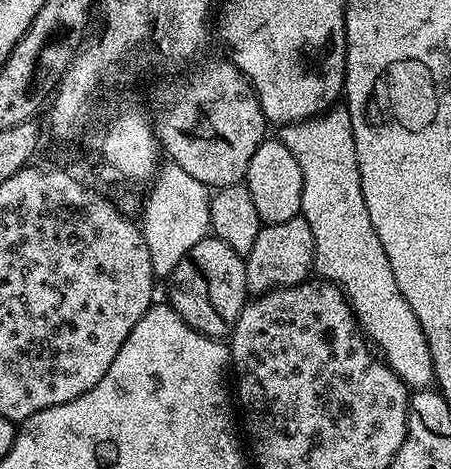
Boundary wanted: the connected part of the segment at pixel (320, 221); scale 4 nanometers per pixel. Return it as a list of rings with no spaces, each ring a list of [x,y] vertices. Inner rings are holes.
[[[318,116],[312,117],[310,121],[294,121],[292,125],[282,126],[277,133],[278,140],[283,141],[285,147],[289,147],[293,159],[297,159],[297,167],[301,167],[301,216],[309,223],[309,231],[313,231],[314,272],[320,273],[318,276],[324,282],[338,285],[342,289],[343,296],[351,302],[351,310],[355,312],[363,336],[378,350],[387,366],[412,390],[428,388],[435,380],[429,343],[425,339],[425,331],[421,331],[417,315],[413,315],[413,307],[409,307],[405,295],[401,295],[397,287],[397,279],[393,279],[393,267],[389,267],[381,239],[377,239],[377,231],[373,231],[373,223],[369,223],[369,211],[361,195],[359,164],[350,120],[323,120],[327,119]]]

